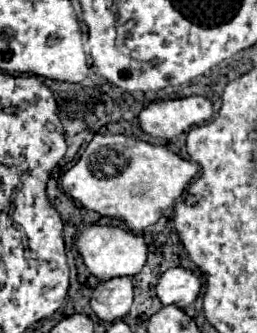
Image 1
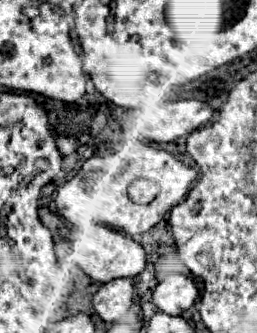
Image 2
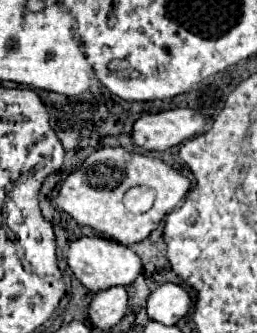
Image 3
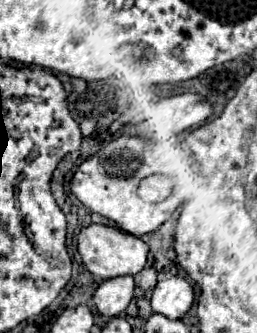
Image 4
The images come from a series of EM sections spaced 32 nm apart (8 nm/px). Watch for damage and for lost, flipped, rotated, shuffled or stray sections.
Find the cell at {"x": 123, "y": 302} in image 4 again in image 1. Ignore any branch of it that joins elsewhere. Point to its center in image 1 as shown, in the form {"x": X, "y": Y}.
{"x": 111, "y": 301}

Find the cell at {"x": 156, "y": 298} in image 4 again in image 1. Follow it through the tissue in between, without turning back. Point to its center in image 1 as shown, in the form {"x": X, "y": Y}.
{"x": 179, "y": 287}

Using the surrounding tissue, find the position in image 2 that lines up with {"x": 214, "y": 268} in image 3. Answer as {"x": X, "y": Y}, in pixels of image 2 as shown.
{"x": 218, "y": 261}

